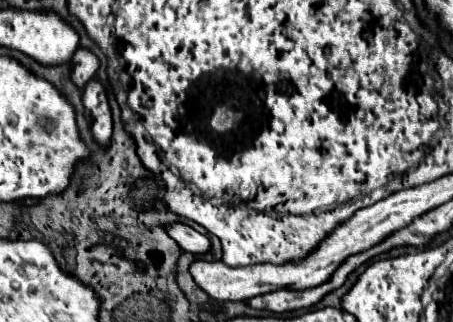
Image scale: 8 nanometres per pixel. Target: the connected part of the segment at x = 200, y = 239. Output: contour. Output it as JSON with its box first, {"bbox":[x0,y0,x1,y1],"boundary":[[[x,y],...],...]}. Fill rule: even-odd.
{"bbox":[168,223,210,255],"boundary":[[[176,223],[176,227],[168,227],[168,231],[172,231],[172,239],[176,239],[176,243],[180,243],[180,247],[188,253],[204,255],[210,251],[210,239],[188,225]]]}

